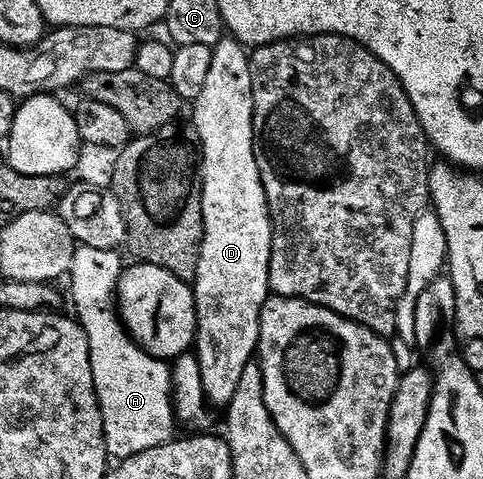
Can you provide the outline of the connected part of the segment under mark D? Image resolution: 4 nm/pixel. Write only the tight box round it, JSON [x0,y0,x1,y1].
[192,37,274,409]

